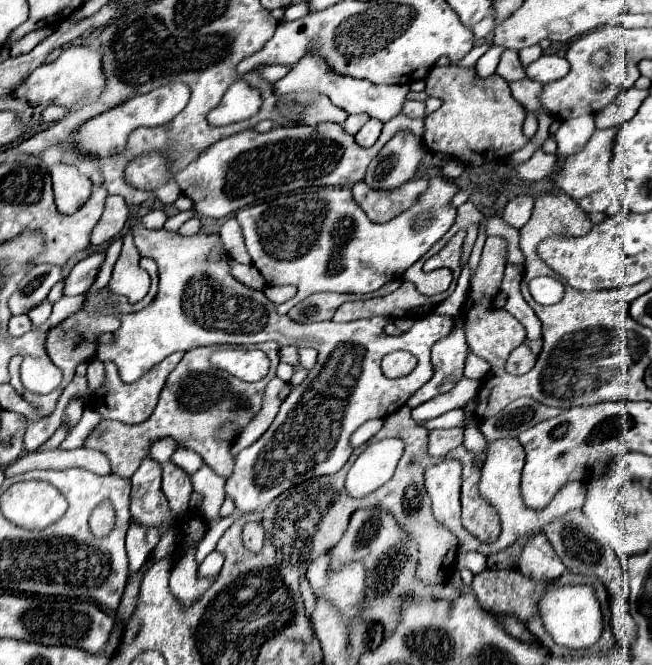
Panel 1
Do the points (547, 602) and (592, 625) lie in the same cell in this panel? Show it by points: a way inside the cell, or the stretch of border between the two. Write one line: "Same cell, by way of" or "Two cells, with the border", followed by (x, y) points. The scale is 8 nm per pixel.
Same cell, by way of (570, 616)

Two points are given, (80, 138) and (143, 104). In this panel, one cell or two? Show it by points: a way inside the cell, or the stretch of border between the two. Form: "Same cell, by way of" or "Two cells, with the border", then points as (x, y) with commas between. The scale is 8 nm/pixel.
Same cell, by way of (140, 118)

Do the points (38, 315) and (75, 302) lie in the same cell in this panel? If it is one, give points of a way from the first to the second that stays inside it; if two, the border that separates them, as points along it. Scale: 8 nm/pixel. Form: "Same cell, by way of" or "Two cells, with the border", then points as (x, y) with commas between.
Two cells, with the border (33, 326), (40, 326), (42, 325), (42, 323), (45, 323), (48, 320), (48, 318), (52, 314), (53, 305)

